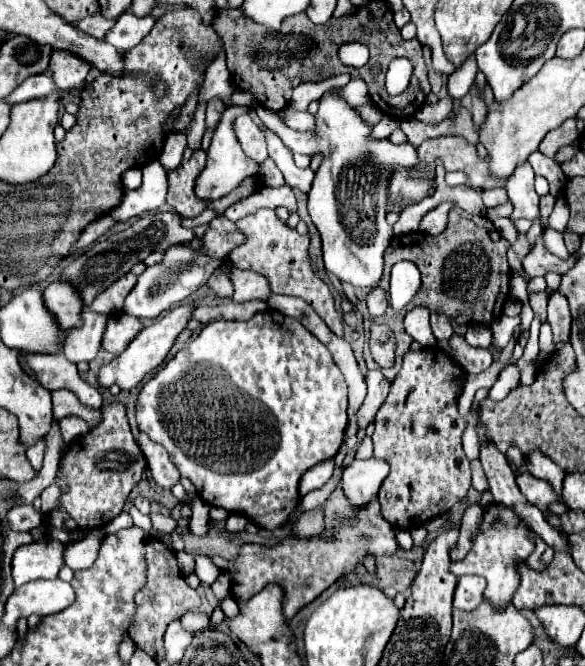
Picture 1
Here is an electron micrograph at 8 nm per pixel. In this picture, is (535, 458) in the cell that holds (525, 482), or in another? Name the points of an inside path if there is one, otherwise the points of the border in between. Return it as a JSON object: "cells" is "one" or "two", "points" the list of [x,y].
{"cells":"two","points":[[527,472],[533,474],[537,479],[548,481],[548,484],[551,484],[552,490],[554,490],[554,492],[556,493],[556,496],[560,498]]}

